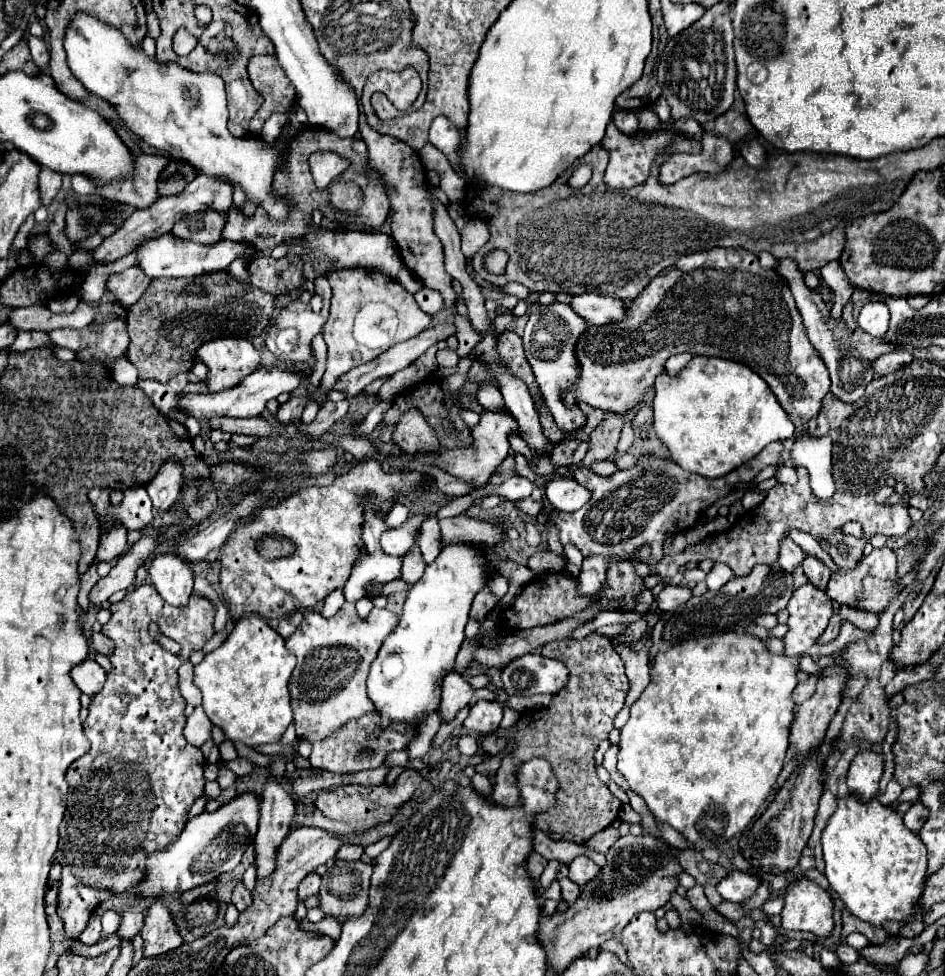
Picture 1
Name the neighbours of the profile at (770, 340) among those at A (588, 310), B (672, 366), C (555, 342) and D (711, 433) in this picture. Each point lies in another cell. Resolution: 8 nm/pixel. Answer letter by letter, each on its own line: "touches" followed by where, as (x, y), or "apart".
A: touches (613, 321)
B: touches (677, 354)
C: touches (578, 374)
D: touches (756, 373)

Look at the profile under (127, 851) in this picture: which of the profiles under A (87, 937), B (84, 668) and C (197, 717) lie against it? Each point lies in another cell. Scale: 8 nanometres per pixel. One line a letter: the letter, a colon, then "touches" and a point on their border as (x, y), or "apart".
A: touches (85, 927)
B: touches (102, 686)
C: touches (185, 737)

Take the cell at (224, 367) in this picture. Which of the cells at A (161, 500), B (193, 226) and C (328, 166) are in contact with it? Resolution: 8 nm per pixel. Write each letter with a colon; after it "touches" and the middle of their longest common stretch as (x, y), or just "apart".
A: apart
B: apart
C: apart

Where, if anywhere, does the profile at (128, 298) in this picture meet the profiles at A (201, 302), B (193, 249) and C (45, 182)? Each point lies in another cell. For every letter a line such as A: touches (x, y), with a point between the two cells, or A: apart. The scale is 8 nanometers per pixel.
A: touches (140, 296)
B: touches (144, 272)
C: apart

